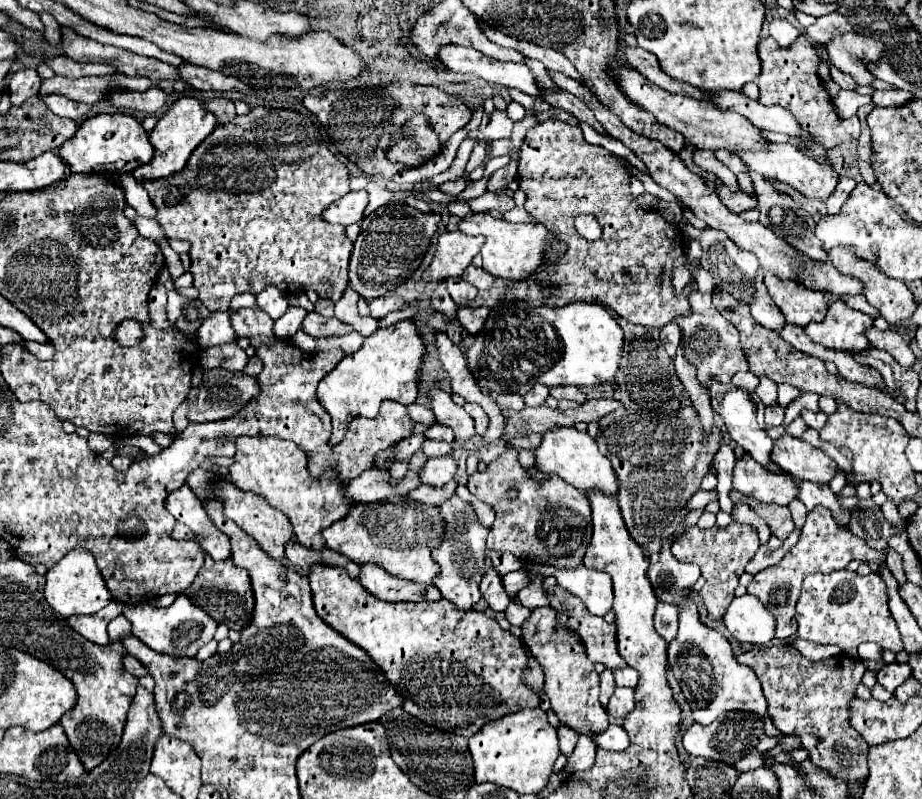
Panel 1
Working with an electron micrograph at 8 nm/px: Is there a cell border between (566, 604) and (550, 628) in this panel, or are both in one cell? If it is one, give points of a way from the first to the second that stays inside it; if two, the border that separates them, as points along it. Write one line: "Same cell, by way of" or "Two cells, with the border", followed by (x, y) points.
Two cells, with the border (550, 606), (556, 611), (558, 621), (581, 637), (584, 651), (586, 651), (589, 660), (594, 663)

